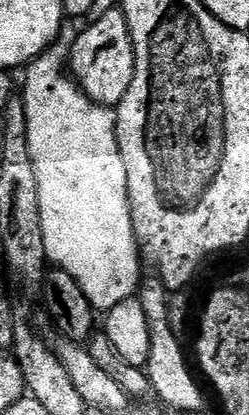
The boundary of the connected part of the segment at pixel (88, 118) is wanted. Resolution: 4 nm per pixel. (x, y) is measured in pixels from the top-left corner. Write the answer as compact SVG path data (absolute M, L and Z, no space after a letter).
M63 23L53 44L38 59L30 61L25 69L26 89L21 89L20 95L26 107L28 150L36 170L46 259L61 271L72 274L90 305L105 314L139 291L140 249L134 239L130 217L128 174L118 149L115 109L101 107L95 100L89 100L77 80L67 71L70 51L80 31L79 25L74 24L77 23Z

